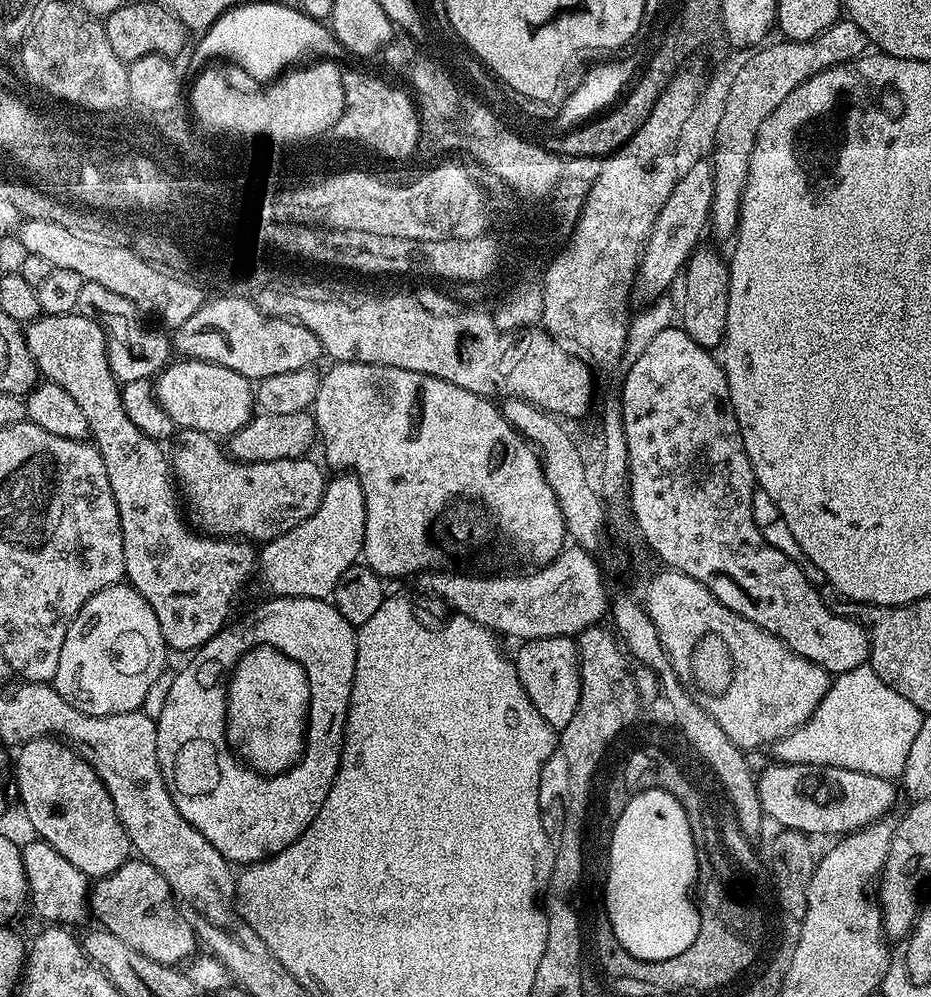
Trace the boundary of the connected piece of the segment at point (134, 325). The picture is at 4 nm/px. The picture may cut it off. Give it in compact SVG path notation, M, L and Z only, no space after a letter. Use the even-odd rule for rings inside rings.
M85 282L82 291L78 294L77 309L84 314L98 314L98 319L103 326L108 338L109 345L120 352L125 352L128 356L109 355L110 370L114 378L119 380L121 385L126 382L138 382L139 380L152 380L157 374L164 371L173 355L174 348L163 336L165 333L151 332L143 324L142 313L139 308L135 308L129 300L122 298L122 294L113 294L106 290L106 286L98 286L98 282ZM100 312L100 313L96 313Z

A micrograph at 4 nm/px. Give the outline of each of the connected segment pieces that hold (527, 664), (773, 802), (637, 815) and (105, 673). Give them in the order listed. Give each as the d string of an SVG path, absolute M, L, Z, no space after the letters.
M551 636L537 640L525 640L514 655L516 673L522 682L522 690L534 702L534 710L546 718L554 730L570 726L580 697L580 653L578 644L570 636Z
M769 763L769 768L764 773L759 773L756 785L762 802L762 810L773 825L780 828L792 828L795 832L802 832L809 837L832 836L840 838L849 832L859 832L860 829L870 824L877 824L885 819L888 811L896 804L898 788L892 780L887 780L874 774L866 774L858 770L845 768L827 768L821 764L782 764Z
M657 788L646 789L631 798L627 812L621 818L618 834L614 836L611 891L609 893L615 926L620 932L620 941L628 944L638 958L660 958L681 952L691 943L694 934L694 914L686 906L686 882L698 875L692 863L692 845L686 838L684 817L673 806L677 802L671 794Z
M121 582L94 594L86 606L78 610L70 630L66 630L66 642L62 642L62 658L58 662L54 687L70 706L91 716L139 712L143 709L146 694L150 694L150 686L154 686L166 670L164 652L162 630L158 618L154 618L154 610L150 610L150 602L146 602L131 584Z

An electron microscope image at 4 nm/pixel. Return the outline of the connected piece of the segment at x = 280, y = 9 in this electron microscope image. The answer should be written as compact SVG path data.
M279 2L237 3L235 8L223 12L197 40L199 42L190 56L190 66L194 72L201 71L210 60L229 60L246 75L260 80L256 82L277 79L289 66L303 61L300 60L303 56L327 58L333 62L343 61L342 58L346 56L342 42L338 42L325 21L310 18L299 8L284 6Z

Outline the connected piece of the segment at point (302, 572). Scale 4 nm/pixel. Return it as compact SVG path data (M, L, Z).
M336 474L324 485L324 497L318 510L298 526L267 541L258 552L258 580L269 588L272 596L309 596L319 600L331 597L340 584L342 574L361 559L366 538L366 498L355 474Z

